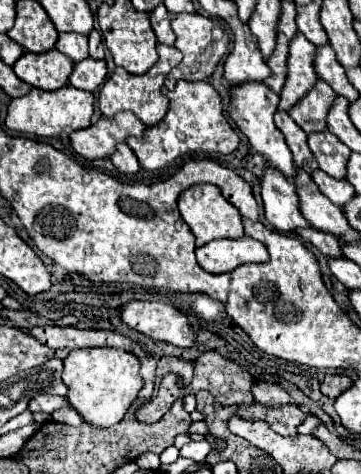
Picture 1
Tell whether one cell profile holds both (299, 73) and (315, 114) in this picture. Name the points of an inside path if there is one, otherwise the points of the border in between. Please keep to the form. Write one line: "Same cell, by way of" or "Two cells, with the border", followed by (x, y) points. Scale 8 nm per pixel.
Two cells, with the border (288, 112), (290, 107), (298, 103), (316, 84), (319, 78)

